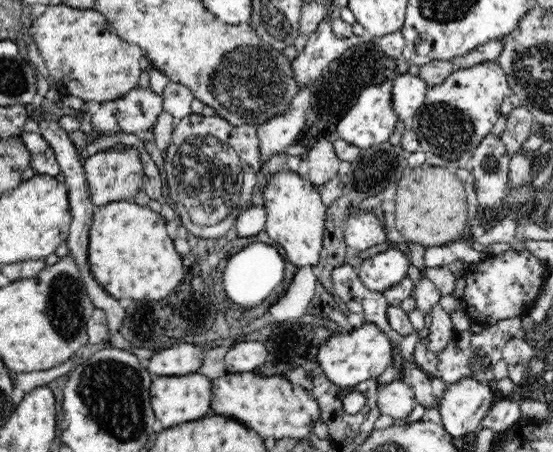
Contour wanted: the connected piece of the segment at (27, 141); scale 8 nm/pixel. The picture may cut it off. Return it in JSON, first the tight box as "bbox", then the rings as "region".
{"bbox":[20,132,61,177],"region":[[[25,132],[20,139],[30,153],[29,166],[34,174],[53,177],[60,174],[61,170],[58,161],[55,159],[54,151],[52,147],[48,146],[48,142],[42,138],[40,133]]]}

